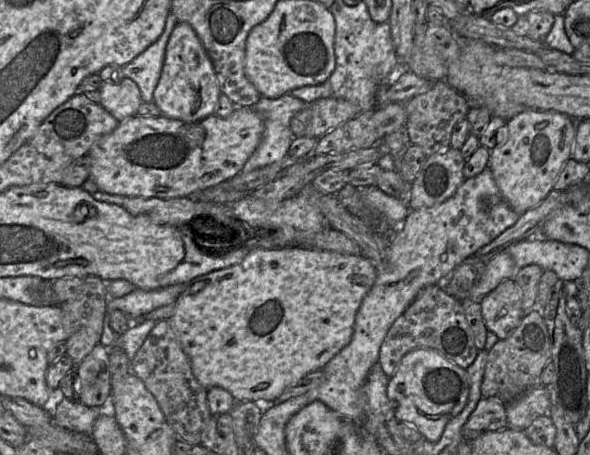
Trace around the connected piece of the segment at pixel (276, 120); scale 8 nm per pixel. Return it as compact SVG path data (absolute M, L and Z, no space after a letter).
M290 93L278 98L261 96L252 108L264 121L264 133L256 150L249 157L240 173L248 173L283 160L294 136L290 128L291 118L310 104Z

